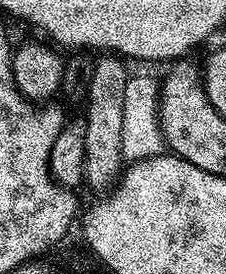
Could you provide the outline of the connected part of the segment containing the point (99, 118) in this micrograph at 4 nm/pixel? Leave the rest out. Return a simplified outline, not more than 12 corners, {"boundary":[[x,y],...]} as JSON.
{"boundary":[[103,55],[83,117],[84,180],[110,188],[123,169],[121,124],[131,73]]}

